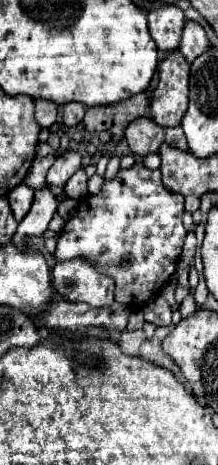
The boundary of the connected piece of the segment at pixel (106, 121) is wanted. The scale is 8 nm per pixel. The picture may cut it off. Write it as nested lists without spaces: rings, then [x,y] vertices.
[[[135,94],[123,102],[115,102],[111,106],[91,106],[85,112],[83,126],[89,132],[111,130],[113,138],[121,138],[127,124],[139,116],[147,114],[149,100],[143,94]]]

